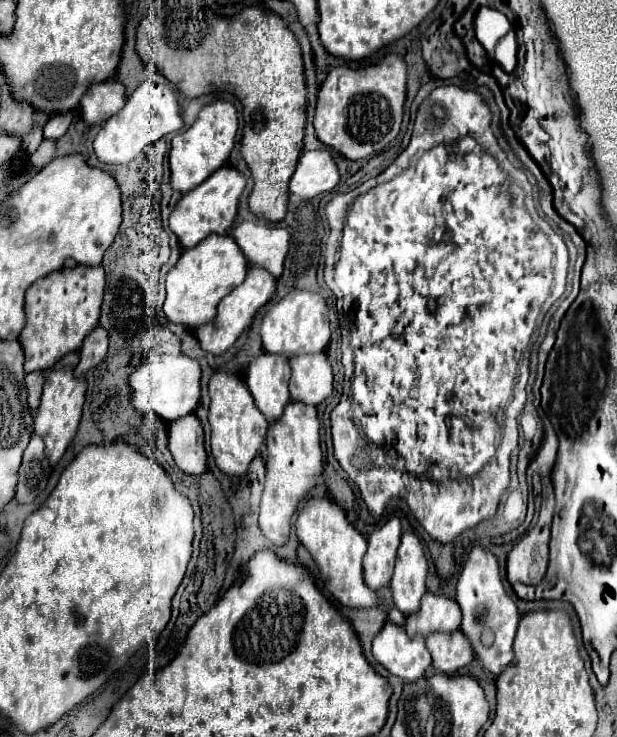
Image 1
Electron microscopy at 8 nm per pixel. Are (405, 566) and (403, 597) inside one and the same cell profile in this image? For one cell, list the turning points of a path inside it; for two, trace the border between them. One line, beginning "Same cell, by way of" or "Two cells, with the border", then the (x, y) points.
Same cell, by way of (400, 596)

